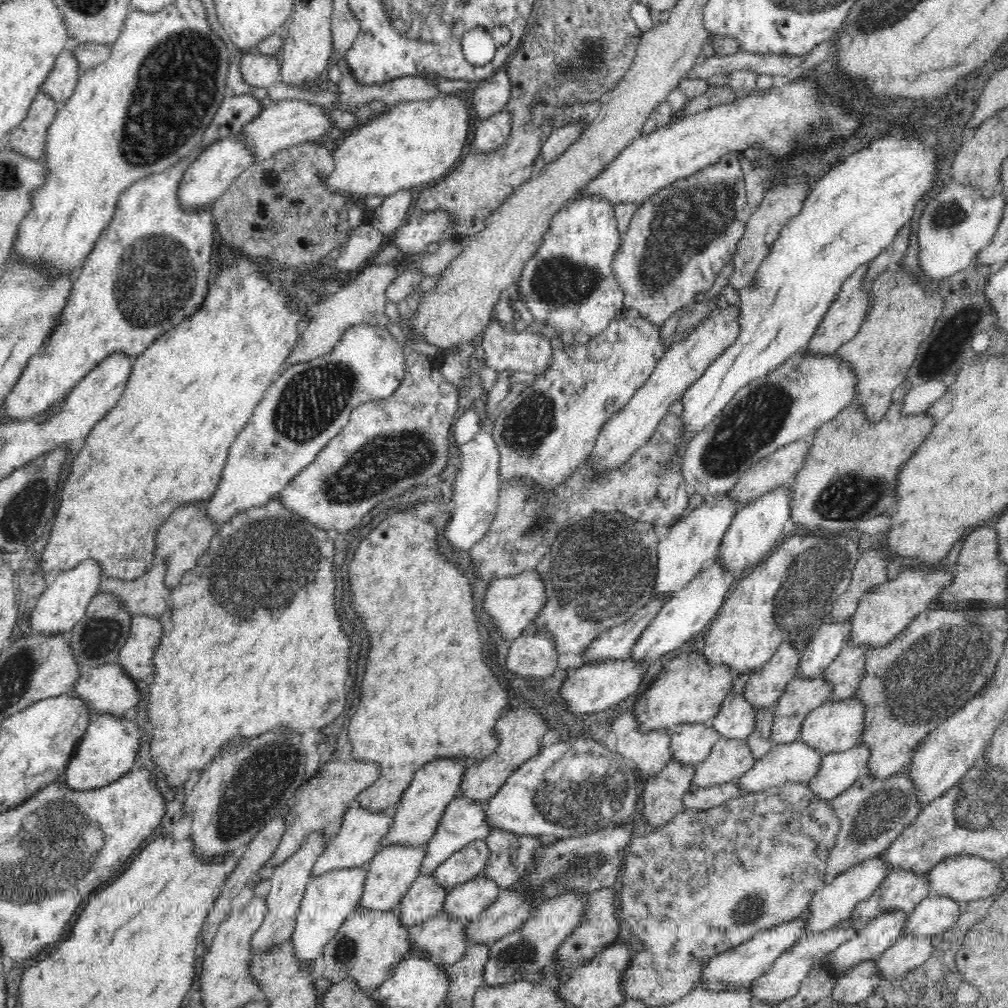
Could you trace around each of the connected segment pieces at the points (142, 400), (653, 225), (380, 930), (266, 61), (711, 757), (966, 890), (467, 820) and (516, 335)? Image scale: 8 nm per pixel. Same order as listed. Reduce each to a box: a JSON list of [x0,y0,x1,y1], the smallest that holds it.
[[38,257,303,582],[611,153,752,327],[319,909,409,993],[240,51,281,89],[692,737,754,788],[926,855,1003,907],[417,795,490,876],[477,320,552,374]]

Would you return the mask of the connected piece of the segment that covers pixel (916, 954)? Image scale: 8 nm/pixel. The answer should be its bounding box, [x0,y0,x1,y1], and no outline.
[876,936,934,980]

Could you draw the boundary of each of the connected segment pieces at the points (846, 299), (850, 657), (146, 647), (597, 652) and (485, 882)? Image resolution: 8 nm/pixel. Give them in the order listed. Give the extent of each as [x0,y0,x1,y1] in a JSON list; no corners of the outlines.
[[802,264,869,354],[823,645,868,702],[116,617,161,682],[580,599,666,666],[441,874,501,924]]

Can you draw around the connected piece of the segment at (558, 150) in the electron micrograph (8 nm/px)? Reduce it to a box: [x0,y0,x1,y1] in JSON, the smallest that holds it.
[538,122,588,164]

